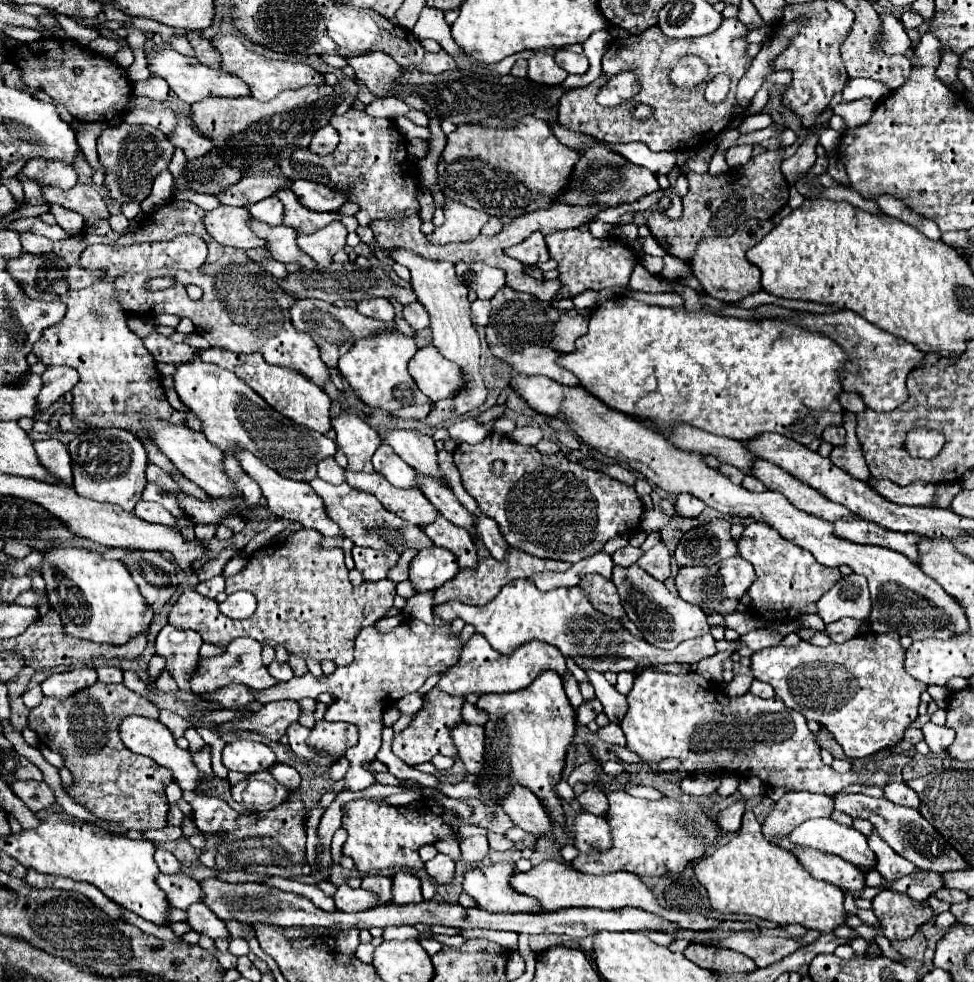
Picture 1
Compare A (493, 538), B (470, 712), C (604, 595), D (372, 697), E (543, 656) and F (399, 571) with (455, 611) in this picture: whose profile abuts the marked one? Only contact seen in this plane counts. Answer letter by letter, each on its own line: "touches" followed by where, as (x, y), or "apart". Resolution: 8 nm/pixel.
A: apart
B: apart
C: touches (596, 608)
D: touches (441, 618)
E: touches (518, 645)
F: apart

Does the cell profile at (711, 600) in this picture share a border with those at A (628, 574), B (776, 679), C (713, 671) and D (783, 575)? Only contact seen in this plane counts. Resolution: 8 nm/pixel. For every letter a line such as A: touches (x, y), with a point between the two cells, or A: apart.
A: touches (692, 603)
B: apart
C: apart
D: touches (753, 569)

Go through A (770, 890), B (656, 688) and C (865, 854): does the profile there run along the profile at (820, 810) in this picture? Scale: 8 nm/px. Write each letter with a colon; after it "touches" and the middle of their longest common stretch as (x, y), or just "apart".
A: touches (764, 835)
B: touches (810, 791)
C: touches (805, 820)

